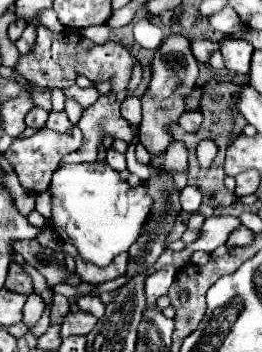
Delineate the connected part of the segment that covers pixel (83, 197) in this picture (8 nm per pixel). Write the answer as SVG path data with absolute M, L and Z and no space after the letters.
M104 160L88 164L62 164L52 174L48 194L52 202L50 220L58 238L74 244L78 254L96 266L108 266L114 256L128 252L140 236L142 224L152 208L152 198L144 192L144 186L128 186L128 182L120 178L120 172Z

